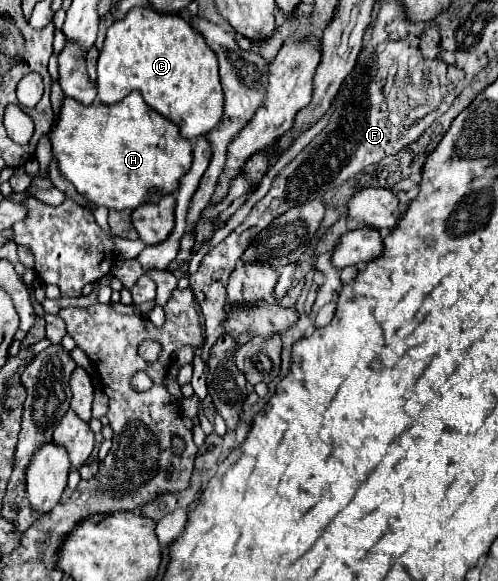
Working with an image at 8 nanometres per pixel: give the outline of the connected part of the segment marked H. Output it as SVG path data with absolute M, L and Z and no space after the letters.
M132 91L124 101L114 105L82 105L72 97L64 97L60 115L50 131L52 153L58 161L62 177L66 177L80 195L84 195L94 205L108 209L136 209L150 199L150 189L156 187L158 193L174 193L178 189L180 177L190 169L190 141L180 137L178 127L172 121L150 109L142 99L142 93Z

